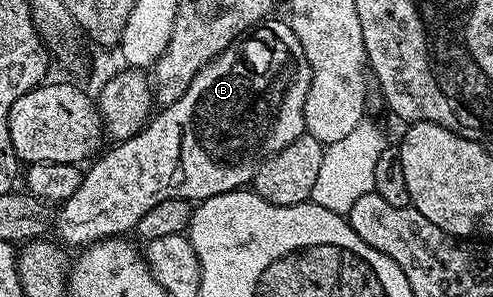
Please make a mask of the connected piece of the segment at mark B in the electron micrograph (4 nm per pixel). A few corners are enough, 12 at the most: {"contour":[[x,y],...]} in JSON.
{"contour":[[289,21],[222,51],[95,157],[59,243],[241,190],[306,133]]}

